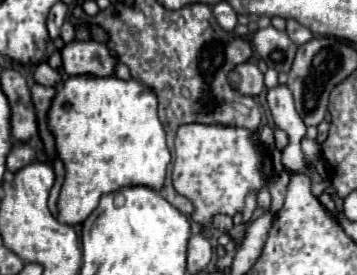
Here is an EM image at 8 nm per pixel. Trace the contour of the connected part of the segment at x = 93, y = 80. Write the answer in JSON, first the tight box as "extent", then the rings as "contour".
{"extent":[48,76,170,224],"contour":[[[70,76],[52,100],[48,124],[56,136],[56,150],[66,170],[58,196],[60,222],[82,224],[106,192],[132,184],[152,186],[152,190],[162,188],[170,152],[158,118],[158,98],[152,88],[136,78]]]}

